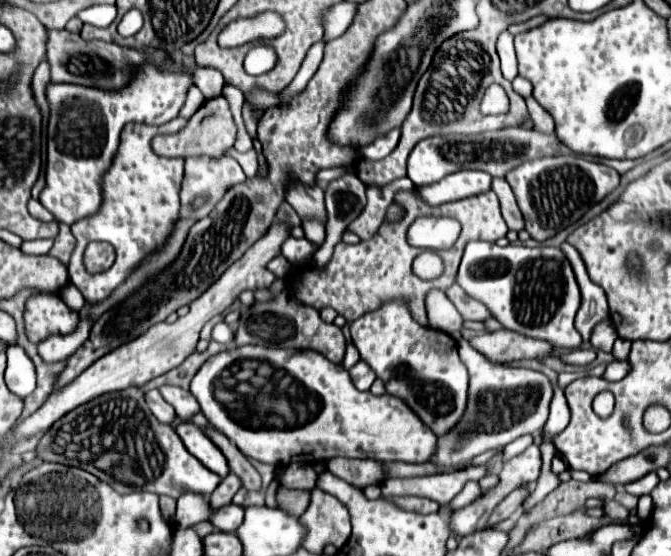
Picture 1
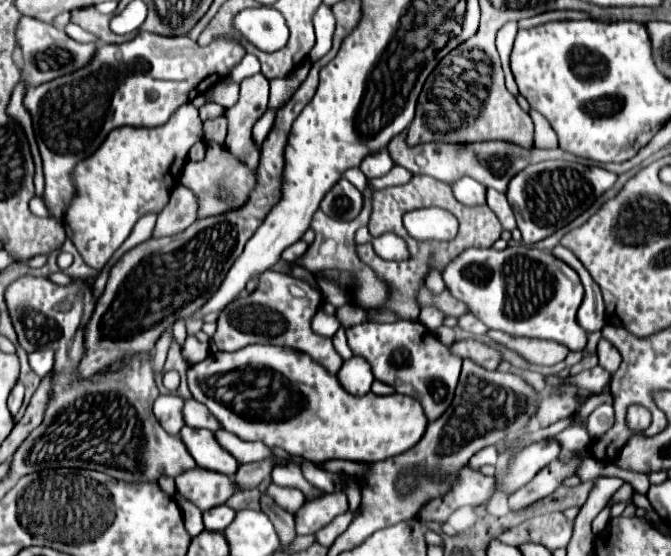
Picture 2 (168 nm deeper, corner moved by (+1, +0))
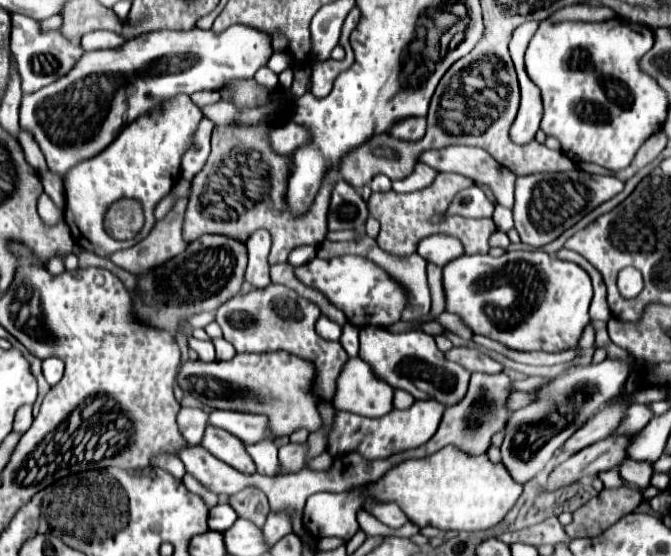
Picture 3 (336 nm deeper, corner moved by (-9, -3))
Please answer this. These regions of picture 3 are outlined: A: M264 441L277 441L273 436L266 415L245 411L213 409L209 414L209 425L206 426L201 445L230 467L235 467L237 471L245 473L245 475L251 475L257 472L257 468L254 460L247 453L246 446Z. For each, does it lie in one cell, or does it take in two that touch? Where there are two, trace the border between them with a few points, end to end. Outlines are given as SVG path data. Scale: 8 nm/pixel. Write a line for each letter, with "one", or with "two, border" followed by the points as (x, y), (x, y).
A: two, border (209, 424), (228, 430), (246, 445)

